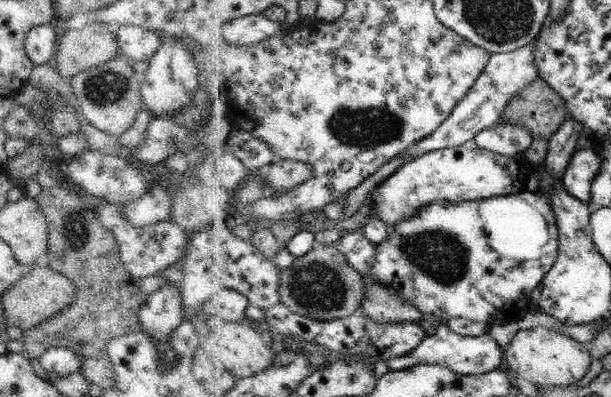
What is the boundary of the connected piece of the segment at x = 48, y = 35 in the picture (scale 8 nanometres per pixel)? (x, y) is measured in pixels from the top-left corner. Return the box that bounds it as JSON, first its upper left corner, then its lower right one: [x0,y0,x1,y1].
[24,24,60,66]

